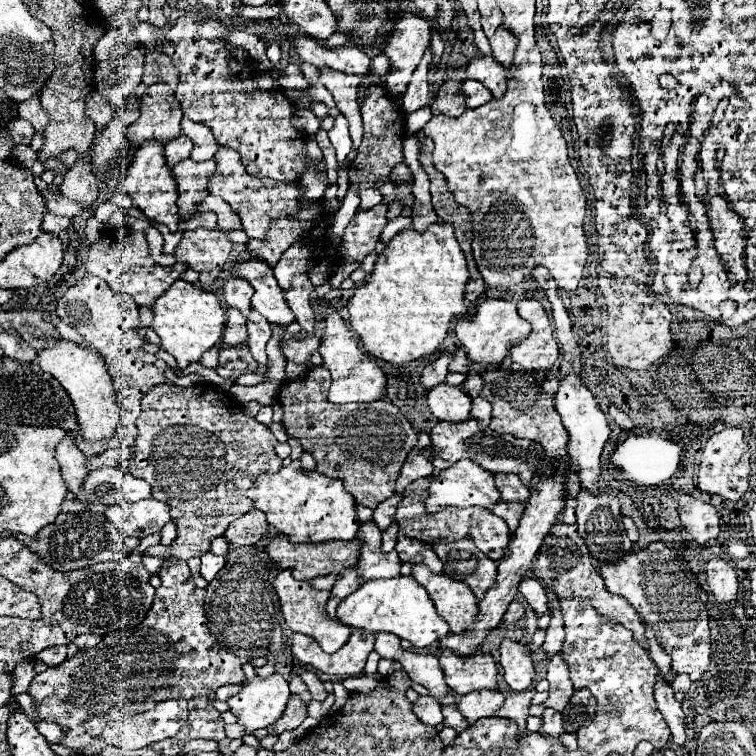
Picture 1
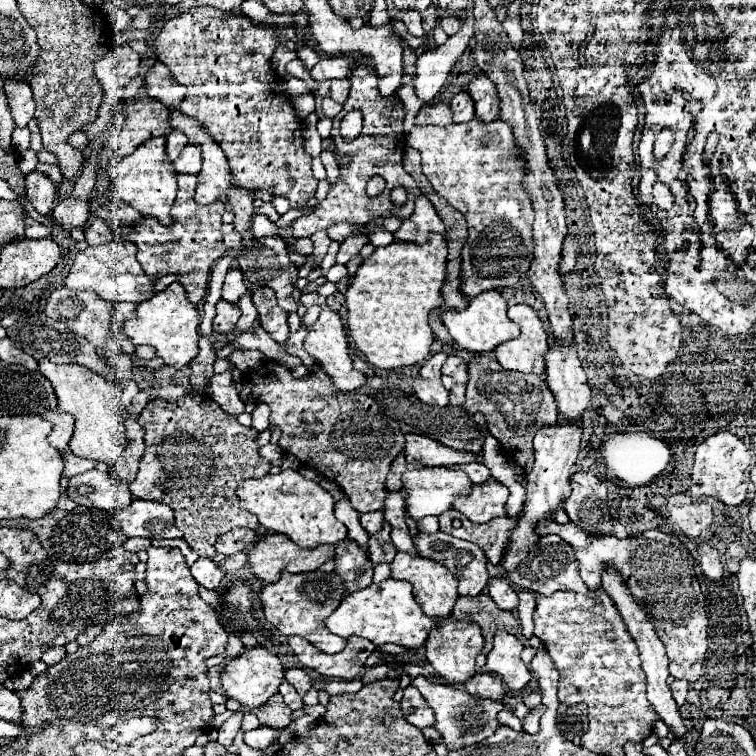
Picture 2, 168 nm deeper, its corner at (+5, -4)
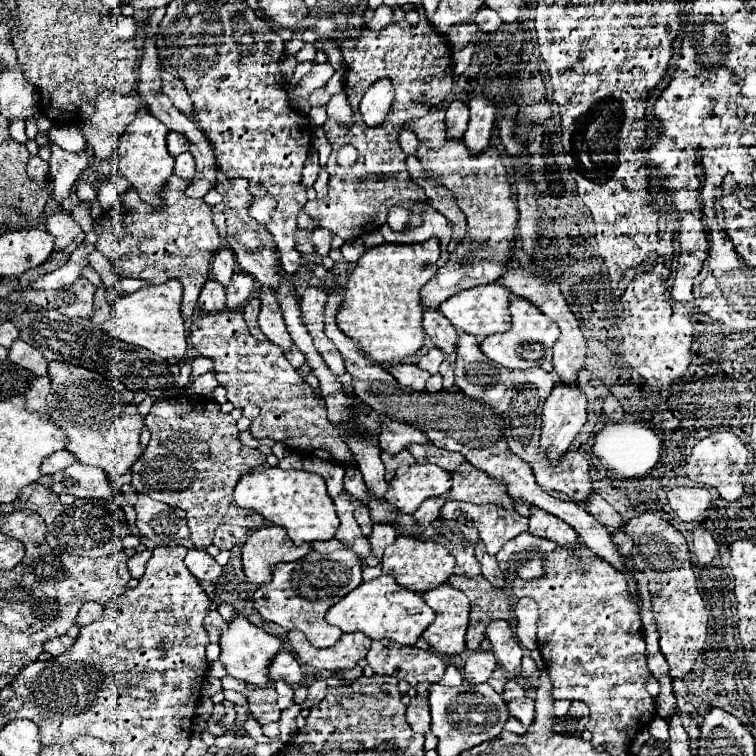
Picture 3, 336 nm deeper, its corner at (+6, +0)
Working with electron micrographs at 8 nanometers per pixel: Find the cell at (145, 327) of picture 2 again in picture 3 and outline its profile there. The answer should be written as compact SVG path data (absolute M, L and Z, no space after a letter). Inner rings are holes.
M176 278L160 286L142 288L118 300L110 322L106 324L106 330L118 340L154 352L156 356L164 358L168 364L178 364L188 348L186 324L180 312L180 304L182 304L182 284Z

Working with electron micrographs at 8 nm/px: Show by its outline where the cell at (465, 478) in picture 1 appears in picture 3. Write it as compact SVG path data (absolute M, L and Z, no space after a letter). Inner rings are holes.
M412 464L398 468L386 500L404 514L414 514L428 498L444 496L452 486L452 474L434 464Z

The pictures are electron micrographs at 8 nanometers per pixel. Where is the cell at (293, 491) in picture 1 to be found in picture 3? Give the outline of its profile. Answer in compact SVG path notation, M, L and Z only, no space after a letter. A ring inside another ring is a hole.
M276 466L246 474L238 480L234 488L234 502L240 508L248 508L262 514L268 522L282 526L296 546L300 546L302 542L330 540L334 538L334 532L340 526L334 502L326 492L324 478L306 470L282 470Z

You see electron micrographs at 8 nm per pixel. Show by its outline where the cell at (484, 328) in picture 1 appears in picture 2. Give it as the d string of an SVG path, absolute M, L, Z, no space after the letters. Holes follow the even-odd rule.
M487 290L477 298L471 298L463 310L443 312L443 324L447 326L449 334L455 338L457 346L473 354L489 352L495 346L519 336L519 326L507 318L507 302L497 290Z

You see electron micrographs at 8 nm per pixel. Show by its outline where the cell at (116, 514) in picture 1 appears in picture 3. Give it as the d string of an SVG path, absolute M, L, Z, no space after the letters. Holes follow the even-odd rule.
M140 494L138 502L134 504L134 512L140 534L154 540L156 544L172 544L176 540L188 538L190 534L186 526L186 512L180 508L172 508Z

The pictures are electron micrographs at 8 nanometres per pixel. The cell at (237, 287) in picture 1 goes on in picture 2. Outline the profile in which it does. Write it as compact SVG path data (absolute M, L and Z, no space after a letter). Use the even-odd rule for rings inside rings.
M229 268L225 282L223 282L223 298L231 304L237 304L241 294L245 294L245 290L247 290L247 284L245 284L239 268Z

